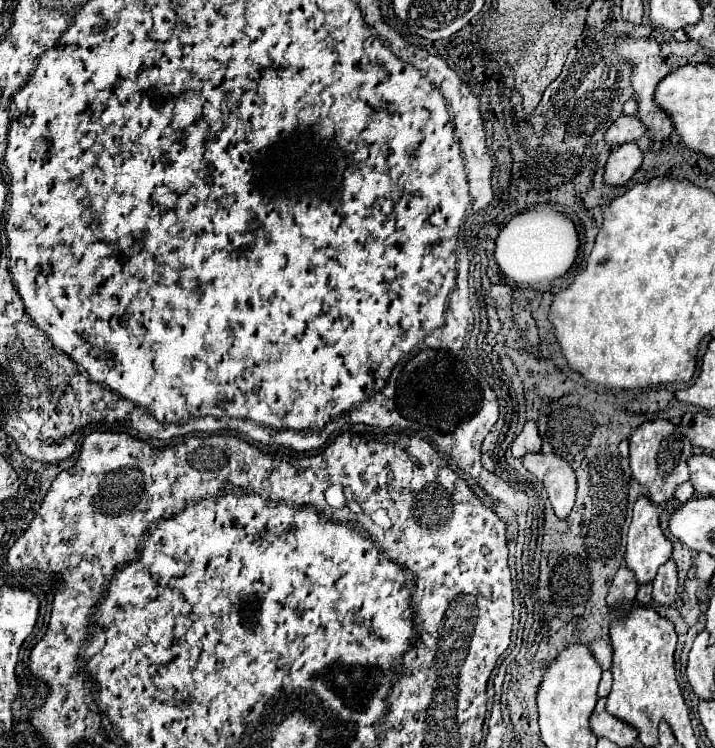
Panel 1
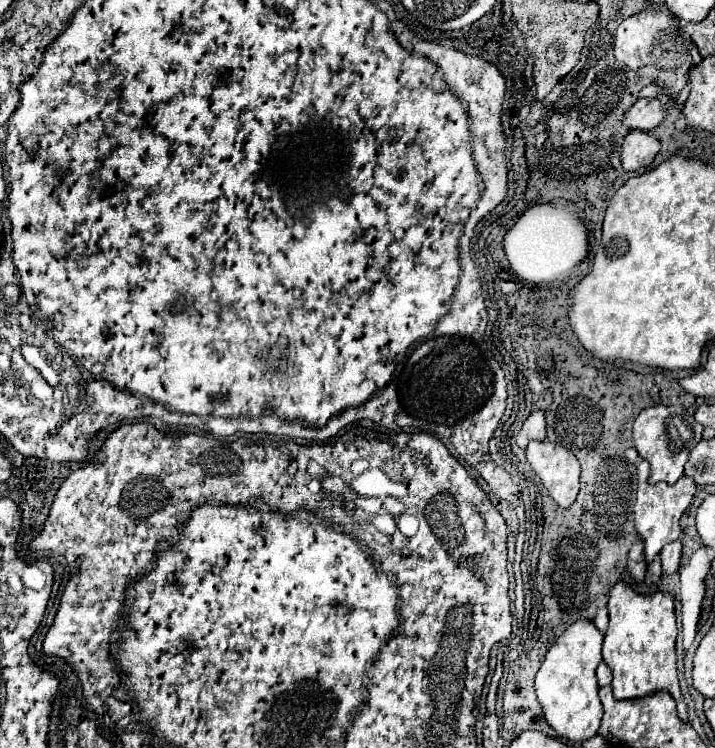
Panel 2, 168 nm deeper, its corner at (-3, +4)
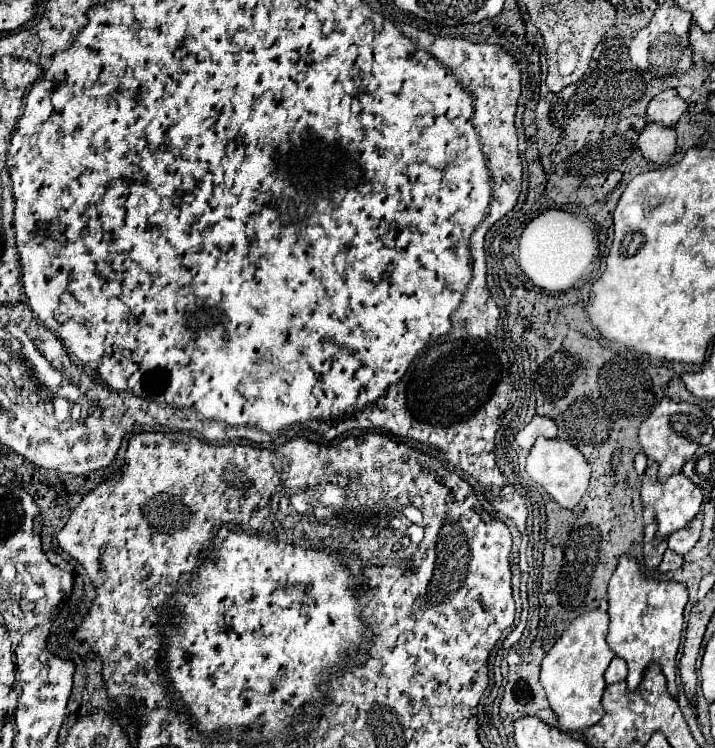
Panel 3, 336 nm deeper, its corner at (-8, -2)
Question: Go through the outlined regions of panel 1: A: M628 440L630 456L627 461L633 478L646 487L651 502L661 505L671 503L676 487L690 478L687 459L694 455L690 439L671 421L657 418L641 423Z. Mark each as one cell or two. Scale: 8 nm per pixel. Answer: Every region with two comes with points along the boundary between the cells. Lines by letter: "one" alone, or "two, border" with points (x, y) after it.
A: one

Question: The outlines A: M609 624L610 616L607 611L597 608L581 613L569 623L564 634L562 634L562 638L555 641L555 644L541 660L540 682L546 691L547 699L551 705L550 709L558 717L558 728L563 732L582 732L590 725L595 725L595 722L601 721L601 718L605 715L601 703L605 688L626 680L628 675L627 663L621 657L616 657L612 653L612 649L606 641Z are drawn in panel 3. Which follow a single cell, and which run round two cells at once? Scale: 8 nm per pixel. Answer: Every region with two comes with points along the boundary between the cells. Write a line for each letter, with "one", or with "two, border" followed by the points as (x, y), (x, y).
A: two, border (615, 657), (610, 661), (603, 675), (608, 685)

